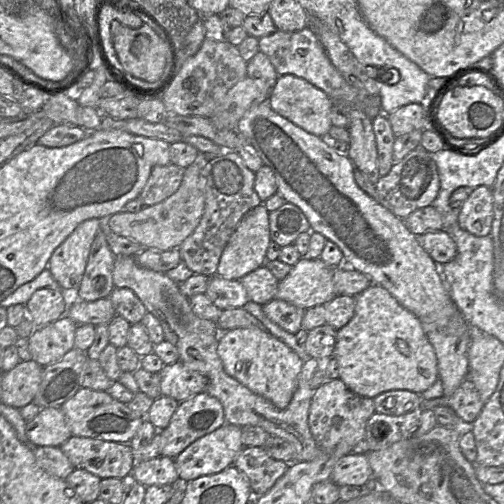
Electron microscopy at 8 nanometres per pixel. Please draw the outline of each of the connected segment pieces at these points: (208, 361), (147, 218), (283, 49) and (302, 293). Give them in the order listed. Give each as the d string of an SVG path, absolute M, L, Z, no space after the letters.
M116 256L112 277L116 288L128 288L132 290L143 303L147 312L151 313L160 322L164 331L165 341L173 344L179 353L178 361L181 361L188 368L200 372L207 378L207 387L205 392L220 401L223 406L226 423L237 425L239 427L260 427L271 436L277 436L291 442L295 447L295 462L312 461L321 455L321 450L316 444L308 424L310 403L314 394L314 390L310 387L310 379L317 368L318 360L315 358L308 358L304 361L301 372L298 375L297 389L294 392L290 403L286 408L279 409L269 400L253 393L224 371L222 361L217 353L220 334L216 322L199 318L194 314L189 299L181 293L178 283L171 280L165 273L156 272L140 266L136 262L134 256Z
M199 152L198 161L184 169L182 182L174 194L157 204L144 206L140 211L135 213L125 212L123 210L115 213L105 220L106 228L117 235L160 251L178 249L182 242L196 229L204 213L205 195L202 190L201 169L207 162L204 155L201 155Z
M305 27L294 32L276 30L270 35L259 38L258 46L259 50L269 58L278 76L291 74L307 80L324 91L332 103L340 111L346 112L347 116L350 109L359 109L370 119L383 113L380 95L362 95L358 89L349 85L332 64L317 34L311 28Z
M301 258L292 266L289 274L279 281L275 299L304 310L328 303L336 297L334 268L320 258Z

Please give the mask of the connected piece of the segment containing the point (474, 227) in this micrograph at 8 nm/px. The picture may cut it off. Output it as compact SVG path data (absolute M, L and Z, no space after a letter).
M487 186L472 189L459 209L459 226L470 234L485 237L491 232L493 218L492 189Z

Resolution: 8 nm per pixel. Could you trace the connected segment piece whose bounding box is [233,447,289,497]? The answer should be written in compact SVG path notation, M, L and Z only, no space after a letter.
M244 447L233 465L247 478L254 497L266 493L289 466L271 458L262 447Z

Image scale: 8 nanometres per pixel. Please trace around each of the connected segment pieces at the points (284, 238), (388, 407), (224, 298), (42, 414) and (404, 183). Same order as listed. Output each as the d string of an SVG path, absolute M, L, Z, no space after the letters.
M285 202L278 209L269 212L270 239L281 248L293 244L297 237L310 231L310 224L296 205Z
M391 390L379 394L373 401L375 412L400 416L420 409L422 397L408 390Z
M218 275L210 277L205 294L220 310L242 308L249 301L240 280L227 280Z
M58 407L42 408L26 423L26 435L34 446L60 447L72 433Z
M418 146L401 161L394 163L389 173L376 183L377 201L400 219L405 219L414 211L431 206L440 189L440 179L435 161L430 153Z

